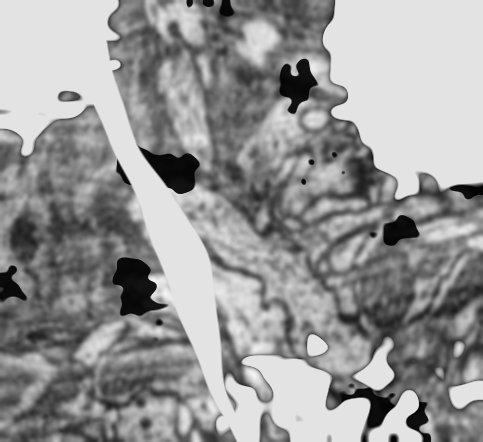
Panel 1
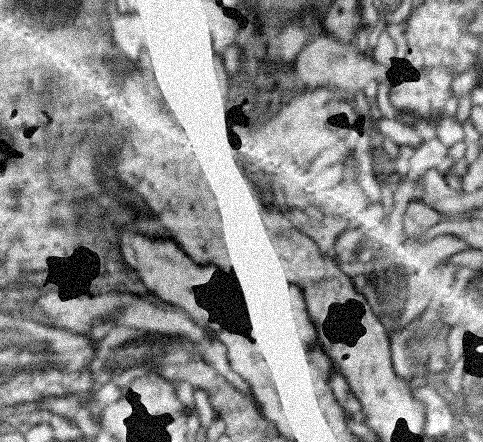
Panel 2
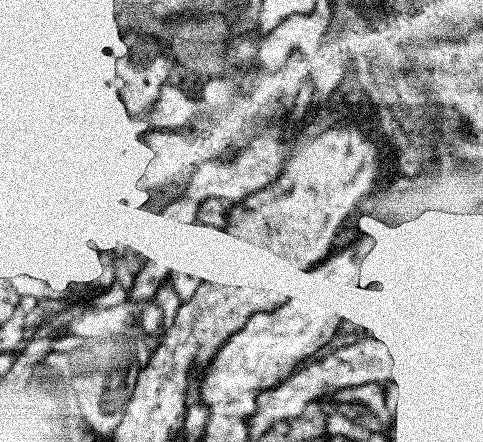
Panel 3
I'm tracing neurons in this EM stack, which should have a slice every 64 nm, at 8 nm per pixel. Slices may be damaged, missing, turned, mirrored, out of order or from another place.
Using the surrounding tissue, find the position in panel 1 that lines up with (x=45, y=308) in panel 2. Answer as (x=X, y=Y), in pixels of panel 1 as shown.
(x=33, y=334)

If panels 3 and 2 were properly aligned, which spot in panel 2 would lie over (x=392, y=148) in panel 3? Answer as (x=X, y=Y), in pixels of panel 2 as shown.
(x=77, y=151)

